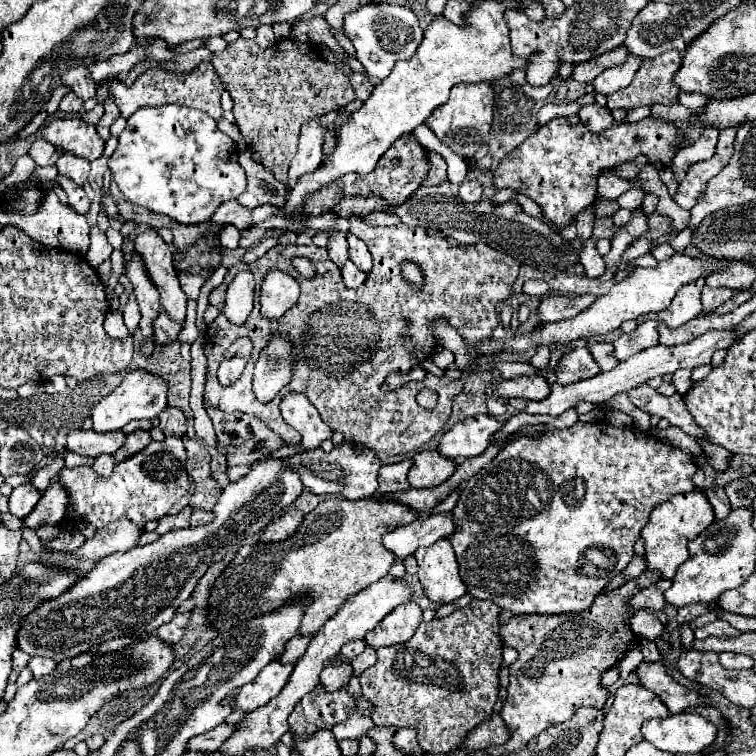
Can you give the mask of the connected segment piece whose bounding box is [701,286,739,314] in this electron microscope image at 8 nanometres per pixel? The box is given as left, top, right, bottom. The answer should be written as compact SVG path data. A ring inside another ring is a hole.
M703 286L703 294L701 294L701 302L703 302L703 314L715 310L719 304L727 302L731 296L735 296L739 290L733 288L709 288Z

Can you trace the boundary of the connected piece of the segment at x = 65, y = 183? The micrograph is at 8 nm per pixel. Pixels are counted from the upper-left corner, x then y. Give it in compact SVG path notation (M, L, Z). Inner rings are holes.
M57 176L57 182L59 182L59 186L67 192L67 196L69 196L69 204L73 206L73 210L75 210L77 214L87 214L91 200L87 198L85 190L83 190L81 186L77 186L73 180L65 178L65 176Z

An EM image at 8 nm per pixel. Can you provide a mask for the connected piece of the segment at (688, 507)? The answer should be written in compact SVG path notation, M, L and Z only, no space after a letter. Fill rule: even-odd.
M701 490L675 494L671 500L659 504L653 512L649 522L641 530L641 538L645 542L645 562L649 570L659 570L663 580L671 580L677 572L677 566L683 564L689 556L687 544L695 540L711 522L715 520L713 508L707 496Z

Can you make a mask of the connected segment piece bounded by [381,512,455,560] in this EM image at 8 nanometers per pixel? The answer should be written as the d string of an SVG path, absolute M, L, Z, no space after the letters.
M441 512L427 518L417 518L405 526L399 526L387 532L381 540L389 552L393 552L397 558L403 560L409 554L413 554L419 546L431 546L435 540L447 538L453 532L455 532L455 524L451 520L451 514Z

